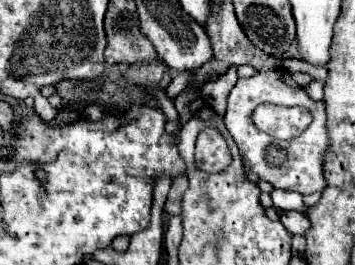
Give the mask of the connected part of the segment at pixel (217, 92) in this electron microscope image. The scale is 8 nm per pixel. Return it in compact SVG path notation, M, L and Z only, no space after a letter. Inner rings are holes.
M229 68L227 74L223 74L221 78L213 80L213 82L207 82L203 88L201 88L201 96L213 106L215 114L223 118L225 114L225 106L227 106L227 96L229 96L229 90L237 84L237 68Z

